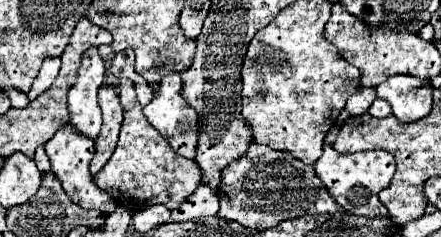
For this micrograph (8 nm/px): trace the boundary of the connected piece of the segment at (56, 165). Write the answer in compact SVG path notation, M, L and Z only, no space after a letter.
M66 123L66 125L62 125L62 127L54 133L54 137L52 137L44 147L46 147L46 153L48 153L50 163L52 163L52 173L60 179L64 191L68 193L68 197L70 197L76 205L80 205L82 209L98 209L98 211L102 211L104 215L112 213L112 211L118 207L118 203L116 203L106 191L102 191L102 189L92 181L92 175L90 175L90 171L88 171L90 161L92 161L94 151L96 151L96 149L94 149L94 139L84 137L82 133L76 131L74 125Z

